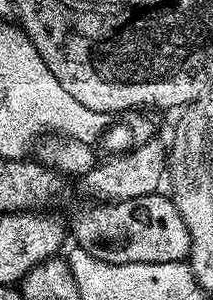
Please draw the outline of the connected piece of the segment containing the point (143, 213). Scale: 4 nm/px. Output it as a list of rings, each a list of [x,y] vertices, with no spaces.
[[[159,192],[149,194],[148,196],[136,196],[134,200],[124,200],[123,202],[98,202],[93,204],[87,210],[82,210],[74,218],[74,226],[72,222],[72,234],[79,238],[83,247],[89,248],[96,257],[104,260],[108,264],[172,264],[173,262],[186,262],[190,256],[190,233],[188,232],[188,224],[184,224],[184,216],[180,216],[180,212],[176,208],[174,199],[165,193]]]

